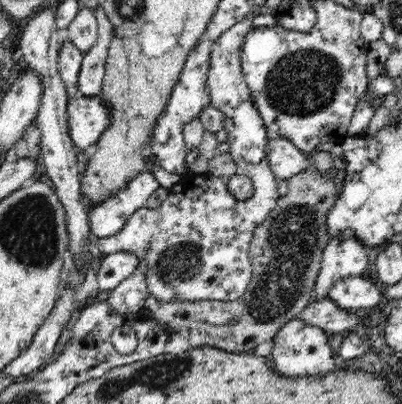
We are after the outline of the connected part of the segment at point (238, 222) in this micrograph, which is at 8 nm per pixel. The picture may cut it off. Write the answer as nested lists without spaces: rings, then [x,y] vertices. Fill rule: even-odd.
[[[247,17],[244,21],[240,21],[236,25],[233,25],[228,31],[225,31],[213,45],[211,51],[211,66],[209,69],[209,76],[207,77],[207,88],[211,93],[211,105],[216,109],[220,110],[225,119],[225,129],[227,131],[227,143],[230,145],[230,154],[234,158],[234,161],[237,165],[238,173],[245,174],[251,178],[253,182],[253,194],[245,200],[236,199],[230,192],[227,187],[227,179],[229,176],[218,177],[212,175],[210,172],[206,172],[203,174],[193,175],[186,173],[182,175],[180,181],[175,183],[172,187],[170,187],[169,194],[167,198],[162,202],[162,205],[156,209],[149,209],[146,206],[143,208],[137,209],[126,221],[126,225],[122,227],[122,231],[116,233],[116,235],[112,235],[110,237],[96,238],[93,243],[94,252],[96,255],[102,257],[107,256],[120,251],[133,251],[139,259],[143,259],[145,263],[147,263],[146,277],[147,277],[147,288],[148,292],[150,292],[150,296],[154,296],[156,300],[160,300],[162,302],[170,302],[175,298],[180,298],[180,300],[204,300],[204,299],[212,299],[212,300],[220,300],[220,301],[235,301],[238,300],[244,293],[246,292],[246,288],[251,280],[252,266],[250,265],[250,260],[248,259],[248,249],[250,249],[250,241],[253,237],[254,229],[256,229],[257,225],[260,225],[264,219],[269,215],[270,211],[276,207],[279,195],[277,190],[277,177],[275,173],[272,171],[270,167],[268,158],[267,158],[267,147],[269,144],[269,139],[267,134],[267,127],[260,117],[260,113],[258,112],[255,103],[253,102],[253,97],[248,87],[248,84],[245,80],[245,73],[242,71],[242,64],[240,59],[240,52],[243,41],[245,40],[246,34],[249,31],[254,29],[254,24],[252,17]]]

